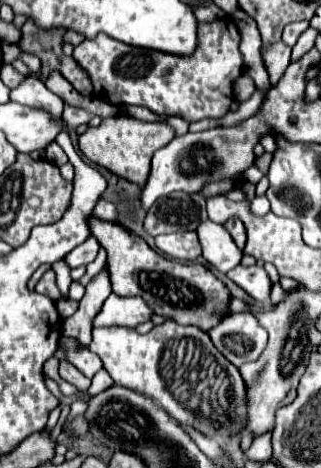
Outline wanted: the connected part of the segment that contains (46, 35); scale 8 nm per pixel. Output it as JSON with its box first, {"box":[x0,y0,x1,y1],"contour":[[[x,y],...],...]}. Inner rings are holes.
{"box":[18,20,64,82],"contour":[[[26,20],[26,24],[22,26],[22,36],[18,40],[18,48],[22,52],[34,54],[40,58],[42,68],[40,68],[40,82],[46,82],[48,74],[60,68],[60,60],[62,60],[62,34],[64,28],[52,28],[50,32],[38,28],[36,24],[30,24],[30,20]]]}

